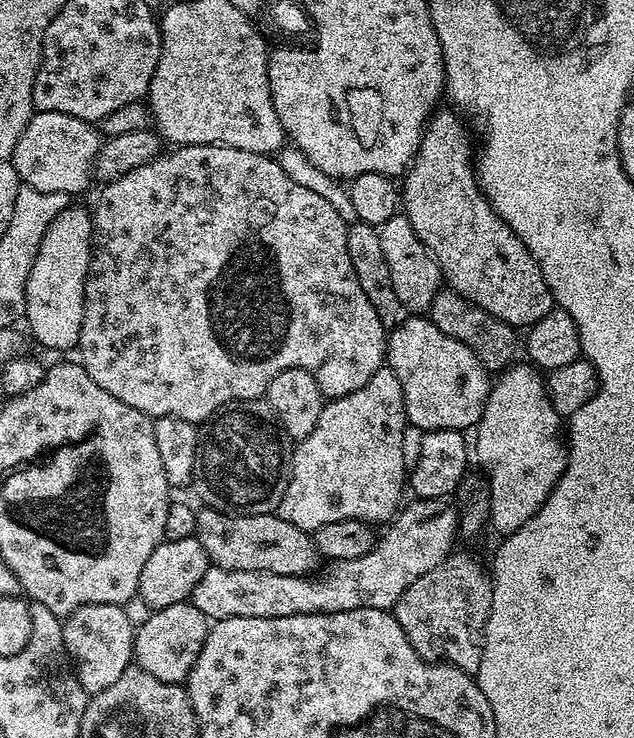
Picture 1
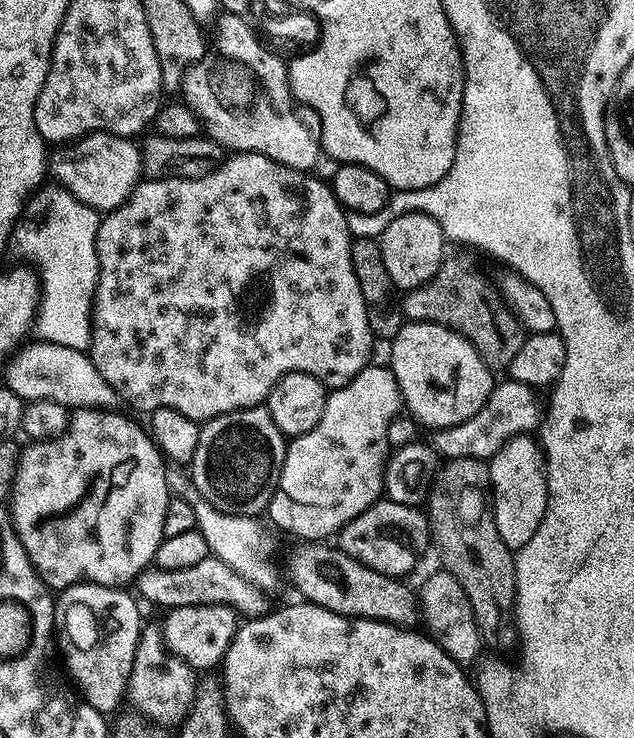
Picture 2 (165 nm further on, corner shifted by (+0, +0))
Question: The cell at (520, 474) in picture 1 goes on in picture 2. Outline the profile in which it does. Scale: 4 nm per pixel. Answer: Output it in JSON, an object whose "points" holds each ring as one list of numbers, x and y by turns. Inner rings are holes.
{"points":[[531,435,514,436,495,452,487,466,490,503,498,534,502,534,502,542,508,548,518,550,534,538,534,530,538,530,548,509,546,453]]}

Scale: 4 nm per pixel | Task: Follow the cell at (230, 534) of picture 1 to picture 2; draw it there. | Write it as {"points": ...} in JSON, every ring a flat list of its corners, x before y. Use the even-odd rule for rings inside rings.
{"points":[[300,542,288,556,288,576,309,604,317,604,334,614,357,620,381,620,387,624,415,625,418,620,418,596,404,585,403,579,378,574,362,562,347,556,328,542]]}

